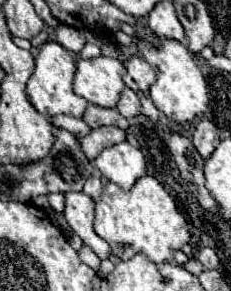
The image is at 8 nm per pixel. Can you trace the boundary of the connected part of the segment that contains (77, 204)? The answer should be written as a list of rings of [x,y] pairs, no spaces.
[[[70,191],[66,193],[66,207],[64,207],[64,217],[68,221],[68,225],[72,227],[74,233],[80,235],[80,239],[94,249],[94,253],[100,259],[108,259],[110,255],[110,247],[104,239],[100,239],[94,229],[94,201],[86,195],[86,193],[76,193]]]

